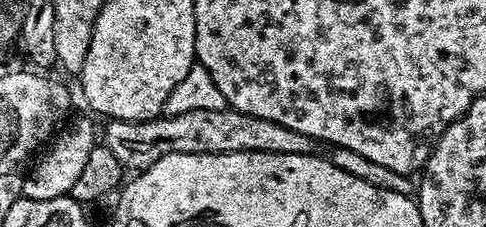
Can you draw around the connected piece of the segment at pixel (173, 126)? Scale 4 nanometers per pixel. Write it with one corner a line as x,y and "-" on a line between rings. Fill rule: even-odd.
230,107
221,110
193,110
177,115
161,115
143,122
110,120
105,131
104,146
118,158
121,167
131,173
140,173
163,156
217,155
227,152
269,152
284,155
321,155
325,145
320,139
311,139
298,130
287,129
278,122
252,117
-
299,142
305,145
299,145

